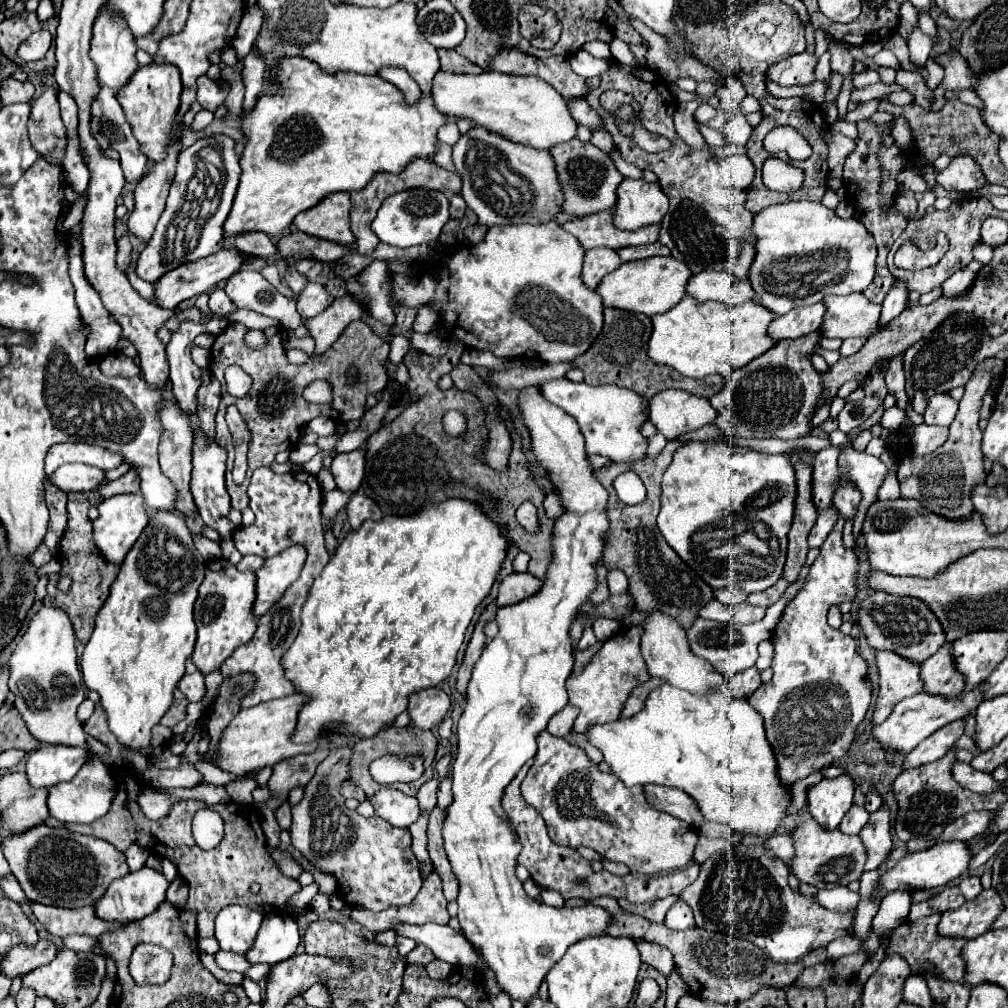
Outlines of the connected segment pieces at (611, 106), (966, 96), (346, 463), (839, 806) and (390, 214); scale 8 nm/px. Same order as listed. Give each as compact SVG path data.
M614 90L604 92L604 94L600 96L600 104L602 104L608 112L616 112L622 104L631 104L634 109L640 109L638 104L634 104L632 96L628 96L626 92L614 92Z
M974 90L946 91L944 94L946 100L957 99L978 108L978 112L982 112L982 100Z
M358 448L358 450L350 452L350 454L338 454L338 456L334 456L332 476L336 478L336 486L340 490L344 490L344 492L356 492L360 488L364 472L366 472L366 450L364 448Z
M842 774L832 780L820 780L808 790L810 816L826 830L836 830L844 814L852 806L856 784L850 776Z
M404 190L404 192L392 194L384 200L384 204L378 210L378 216L372 222L372 230L382 242L398 246L398 248L410 248L410 246L418 246L418 244L436 242L442 232L442 226L450 220L448 206L450 204L448 204L448 198L444 196L444 192Z

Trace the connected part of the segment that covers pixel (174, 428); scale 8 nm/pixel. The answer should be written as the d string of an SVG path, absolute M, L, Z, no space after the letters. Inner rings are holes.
M164 400L164 440L160 442L160 466L162 472L176 486L176 510L184 516L198 516L196 504L190 494L190 470L192 470L192 432L188 432L188 420L180 416L178 404Z

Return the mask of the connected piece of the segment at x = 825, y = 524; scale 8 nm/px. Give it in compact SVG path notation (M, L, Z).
M830 506L828 510L820 512L820 516L818 516L818 520L816 520L816 524L814 524L814 528L808 536L808 546L810 548L820 548L822 546L822 542L826 540L826 536L832 530L832 524L836 522L836 512L838 512L836 506Z

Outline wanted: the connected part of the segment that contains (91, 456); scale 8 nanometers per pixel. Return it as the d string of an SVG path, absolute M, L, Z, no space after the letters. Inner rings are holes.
M68 442L68 444L56 444L48 450L46 474L50 476L58 466L68 464L68 462L82 462L82 464L96 466L96 468L102 468L102 470L118 468L122 464L120 456L116 456L112 452L104 452L104 448Z

